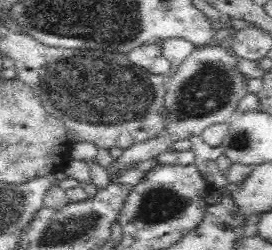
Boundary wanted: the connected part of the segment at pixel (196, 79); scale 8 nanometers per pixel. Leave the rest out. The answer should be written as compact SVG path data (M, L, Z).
M220 46L195 47L181 62L171 81L166 82L164 109L166 109L167 133L165 138L155 137L126 147L119 159L113 160L107 167L110 177L130 170L133 165L156 157L166 149L166 145L186 139L189 134L201 135L211 124L230 121L237 113L240 100L246 95L243 81L247 77L235 71L236 57L229 49Z

